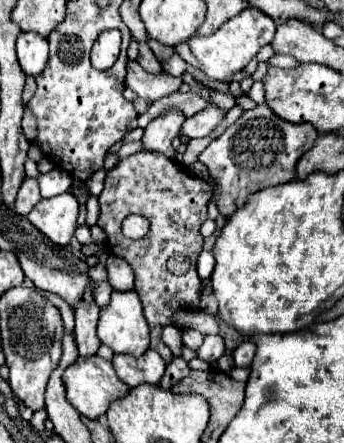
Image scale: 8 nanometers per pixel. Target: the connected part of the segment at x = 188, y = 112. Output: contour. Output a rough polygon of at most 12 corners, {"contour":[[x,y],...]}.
{"contour":[[180,91],[154,101],[138,115],[144,129],[164,109],[178,107],[186,117],[204,111],[210,103],[204,97]]}

